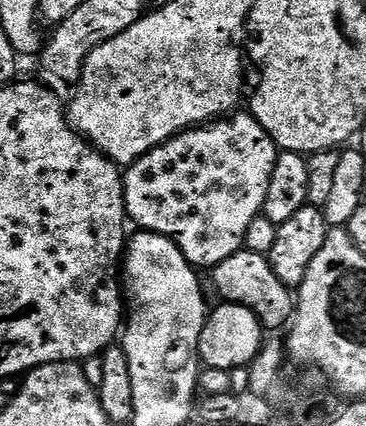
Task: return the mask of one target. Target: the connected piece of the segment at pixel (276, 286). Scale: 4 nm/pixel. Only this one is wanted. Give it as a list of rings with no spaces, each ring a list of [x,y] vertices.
[[[245,249],[237,251],[235,255],[228,257],[228,261],[213,268],[212,275],[214,287],[222,294],[221,298],[227,303],[239,303],[255,311],[263,328],[285,328],[291,322],[296,311],[295,296],[291,288],[286,287],[277,276],[267,256]]]

